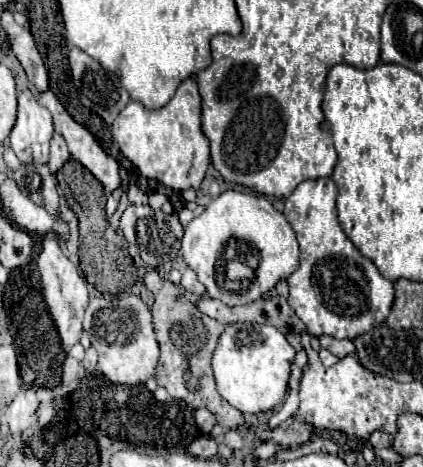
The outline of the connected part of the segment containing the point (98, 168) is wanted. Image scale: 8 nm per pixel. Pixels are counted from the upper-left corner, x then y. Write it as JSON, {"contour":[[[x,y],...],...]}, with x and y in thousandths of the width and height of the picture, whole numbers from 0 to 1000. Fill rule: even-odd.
{"contour":[[[104,195],[90,203],[90,221],[123,242],[128,276],[156,298],[165,315],[165,332],[189,345],[251,405],[251,418],[265,418],[284,400],[284,353],[255,336],[241,315],[227,306],[217,285],[184,268],[147,229],[147,221],[128,208],[123,195]]]}

